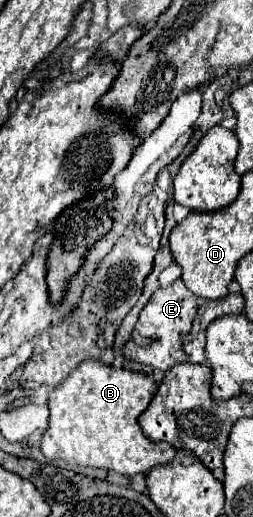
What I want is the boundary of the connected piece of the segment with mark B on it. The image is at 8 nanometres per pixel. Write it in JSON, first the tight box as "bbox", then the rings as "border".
{"bbox":[40,360,176,476],"border":[[[96,360],[82,362],[62,382],[62,386],[50,394],[50,400],[48,400],[50,426],[42,438],[42,446],[40,446],[42,454],[48,460],[66,460],[66,462],[74,462],[78,466],[114,470],[122,476],[146,474],[154,466],[164,466],[164,464],[172,462],[176,452],[170,446],[158,446],[158,444],[150,442],[138,424],[138,416],[148,408],[154,392],[156,392],[156,386],[154,386],[152,378],[146,374],[130,372],[124,368],[116,370],[114,366],[104,366],[102,362],[96,362]]]}

